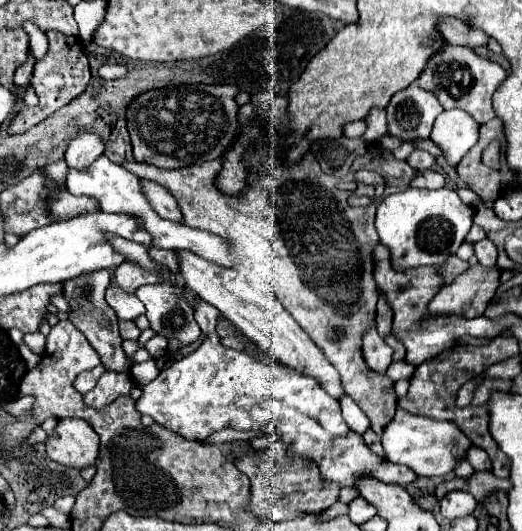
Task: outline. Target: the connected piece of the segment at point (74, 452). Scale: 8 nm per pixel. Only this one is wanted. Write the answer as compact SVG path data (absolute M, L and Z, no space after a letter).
M62 419L58 421L56 433L60 437L46 439L46 453L50 459L80 471L96 463L100 439L86 421Z

